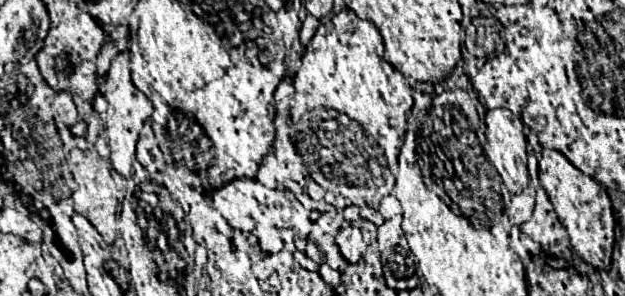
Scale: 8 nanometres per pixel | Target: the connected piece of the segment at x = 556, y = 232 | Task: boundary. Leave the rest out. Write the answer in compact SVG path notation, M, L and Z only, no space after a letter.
M537 187L537 197L535 197L535 207L533 207L531 219L523 221L519 225L519 229L529 239L533 239L541 245L549 245L553 241L559 241L559 239L567 237L565 227L559 223L551 201L549 201L547 193L541 187Z

